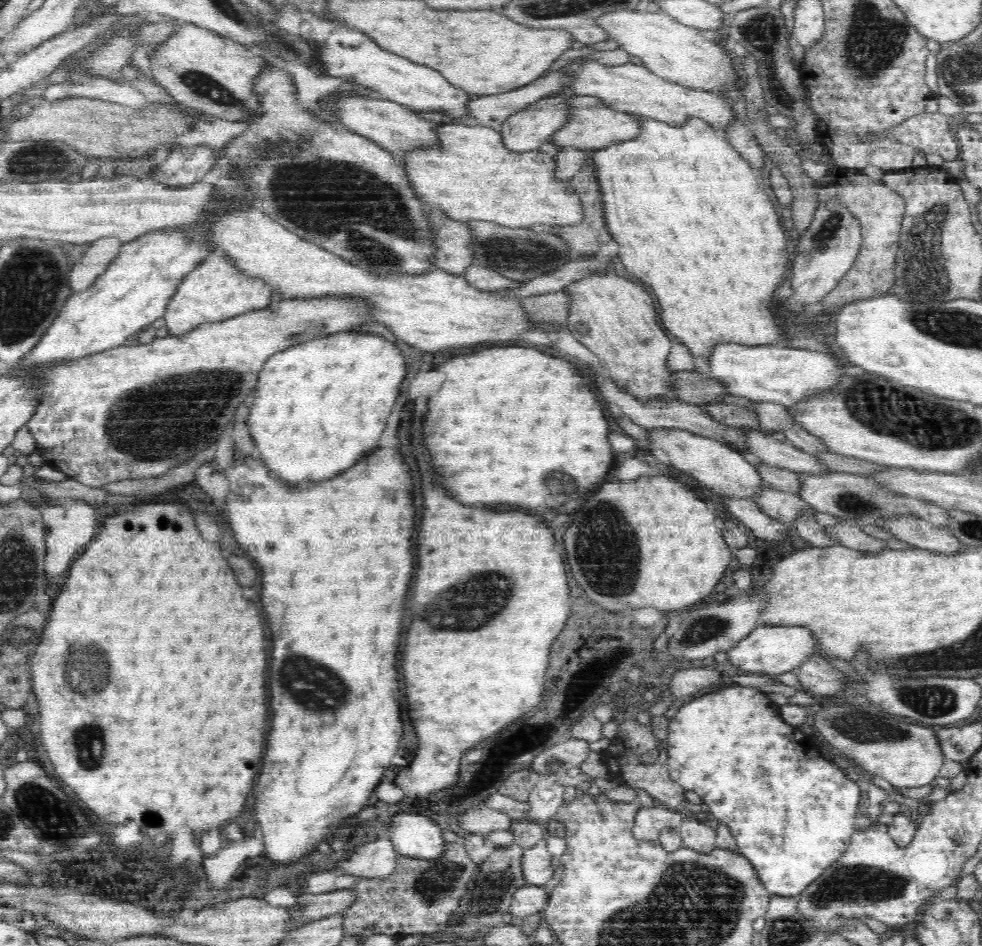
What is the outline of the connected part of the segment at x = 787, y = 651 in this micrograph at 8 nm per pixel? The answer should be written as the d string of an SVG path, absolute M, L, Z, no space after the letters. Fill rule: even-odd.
M758 626L745 636L736 646L727 651L727 659L732 666L742 672L757 675L777 676L794 671L800 664L813 656L813 637L804 628L785 628L784 626Z

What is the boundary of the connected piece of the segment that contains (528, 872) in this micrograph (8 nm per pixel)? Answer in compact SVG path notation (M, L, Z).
M546 838L523 851L521 869L528 885L544 886L552 880L557 859L547 849Z

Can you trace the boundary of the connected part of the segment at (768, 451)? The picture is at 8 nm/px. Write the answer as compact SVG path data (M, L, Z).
M744 427L744 433L748 433L748 436L746 436L746 445L748 445L749 452L759 456L762 462L768 465L788 469L797 473L803 472L804 474L828 473L828 467L824 467L824 463L818 457L814 457L813 454L808 454L796 448L788 440L780 442L769 432L764 432L760 429L754 430L749 427Z

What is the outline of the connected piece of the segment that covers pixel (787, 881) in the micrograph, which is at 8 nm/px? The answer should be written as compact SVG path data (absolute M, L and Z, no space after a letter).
M731 684L717 691L704 694L682 705L669 722L668 727L667 768L670 777L685 790L694 790L702 798L702 802L710 807L710 813L721 824L726 825L736 839L739 852L744 855L755 869L757 878L771 896L796 896L815 882L825 870L842 856L847 849L851 836L855 832L855 819L859 810L862 790L835 764L820 755L820 745L815 737L806 736L798 728L783 720L779 706L771 702L766 693L754 687Z

